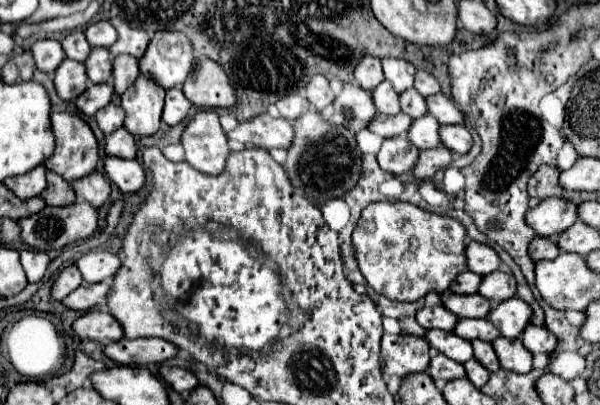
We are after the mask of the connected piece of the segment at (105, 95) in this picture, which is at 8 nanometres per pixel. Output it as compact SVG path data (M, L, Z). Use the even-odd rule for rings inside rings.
M91 84L91 86L75 100L75 106L77 106L83 114L93 116L93 114L97 114L101 108L105 108L111 100L113 100L113 86L111 86L111 84Z

